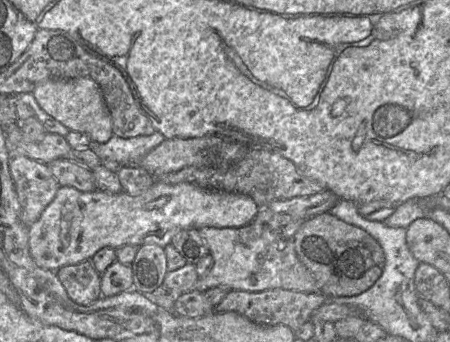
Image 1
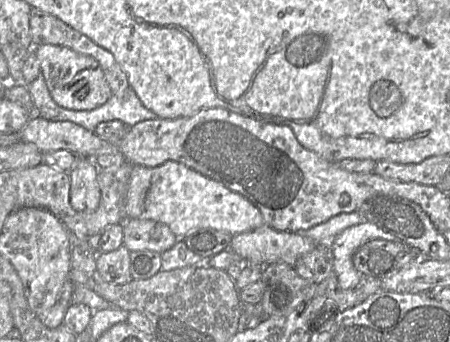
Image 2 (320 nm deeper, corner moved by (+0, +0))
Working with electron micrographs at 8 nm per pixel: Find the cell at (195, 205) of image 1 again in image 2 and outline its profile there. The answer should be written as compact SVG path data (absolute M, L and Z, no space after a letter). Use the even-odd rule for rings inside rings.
M172 160L154 167L133 166L125 196L124 215L125 219L139 218L161 222L178 238L183 238L196 228L212 228L233 236L265 224L259 209L248 199Z

